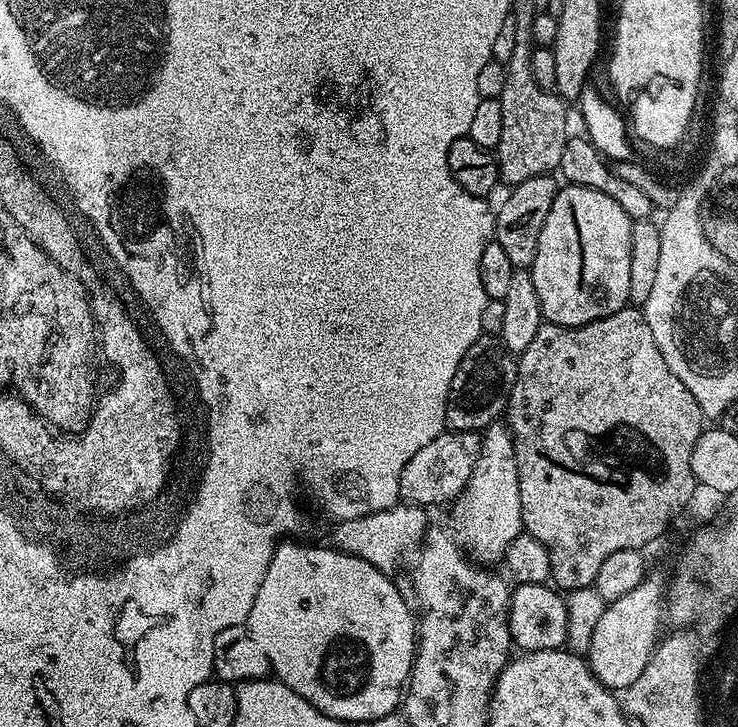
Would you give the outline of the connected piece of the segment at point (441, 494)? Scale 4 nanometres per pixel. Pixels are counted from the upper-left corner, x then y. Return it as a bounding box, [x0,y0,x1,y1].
[400,430,481,505]

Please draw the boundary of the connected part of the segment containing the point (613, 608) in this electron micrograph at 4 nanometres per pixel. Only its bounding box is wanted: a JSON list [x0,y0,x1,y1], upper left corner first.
[586,567,666,690]

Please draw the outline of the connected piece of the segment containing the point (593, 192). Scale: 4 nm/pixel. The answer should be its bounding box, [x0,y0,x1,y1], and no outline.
[530,183,632,328]

